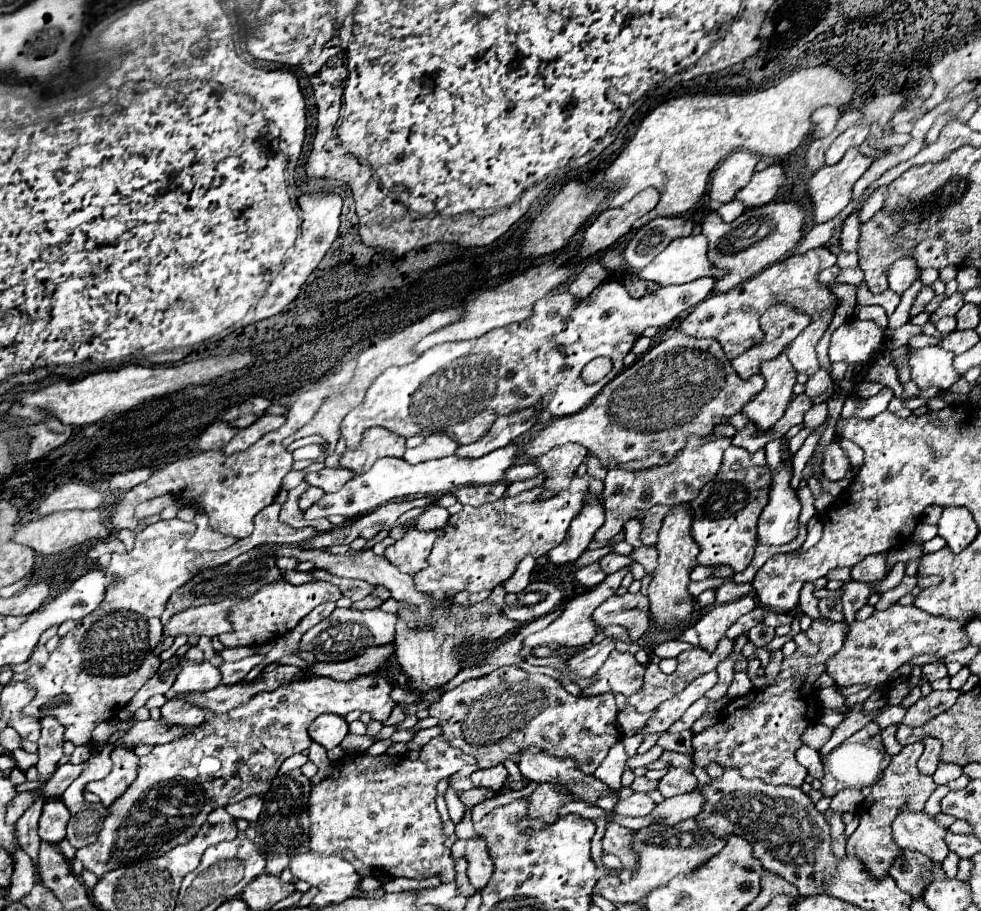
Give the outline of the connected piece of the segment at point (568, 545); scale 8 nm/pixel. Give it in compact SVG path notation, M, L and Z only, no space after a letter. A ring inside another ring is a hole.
M587 496L583 510L573 518L569 526L567 538L547 554L549 562L555 566L575 562L587 550L589 542L593 540L595 532L603 526L603 522L605 522L603 506L595 496Z

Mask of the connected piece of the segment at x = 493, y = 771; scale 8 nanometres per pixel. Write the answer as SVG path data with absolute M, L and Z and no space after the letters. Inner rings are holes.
M503 764L493 766L493 768L489 768L489 770L481 770L481 768L479 768L477 772L471 774L471 780L473 780L473 786L475 786L475 788L483 786L483 788L491 788L491 790L495 790L495 792L501 790L505 778L507 778L507 768L505 768Z

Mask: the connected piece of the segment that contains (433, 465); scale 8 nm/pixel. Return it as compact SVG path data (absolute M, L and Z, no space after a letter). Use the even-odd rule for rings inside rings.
M509 444L505 448L493 450L487 456L481 456L481 458L445 456L445 458L421 462L415 466L405 462L403 458L379 458L379 462L375 462L371 466L371 470L351 478L351 482L347 482L341 490L337 490L333 494L325 494L321 500L317 500L313 506L309 506L303 512L303 516L307 520L327 518L331 514L341 514L345 518L357 518L357 516L363 516L363 514L375 510L381 504L397 500L397 498L425 496L425 494L441 496L441 494L453 492L459 486L467 486L467 484L495 484L495 482L503 480L505 470L515 462L515 452L517 452L517 446Z

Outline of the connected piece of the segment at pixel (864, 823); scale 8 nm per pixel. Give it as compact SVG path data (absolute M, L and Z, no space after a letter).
M915 742L905 746L897 756L891 758L891 764L883 770L881 780L871 786L871 794L863 802L859 814L859 828L847 840L847 854L859 856L867 870L871 870L871 874L877 878L883 878L887 874L893 858L899 854L899 846L895 846L895 840L891 836L891 822L897 816L899 808L907 805L912 812L920 812L933 790L937 788L933 778L923 776L917 768L917 760L923 754L923 748L925 746L921 742Z

